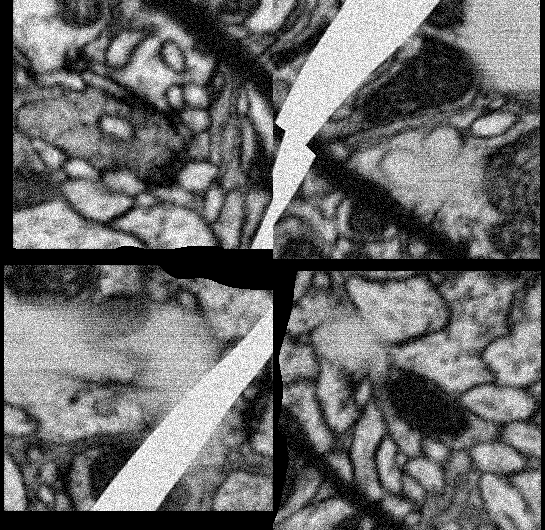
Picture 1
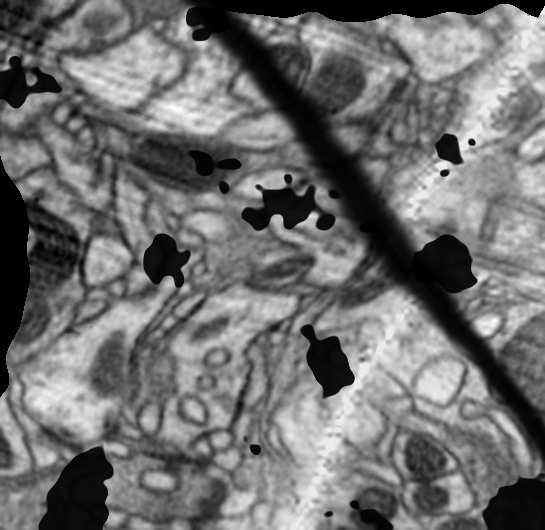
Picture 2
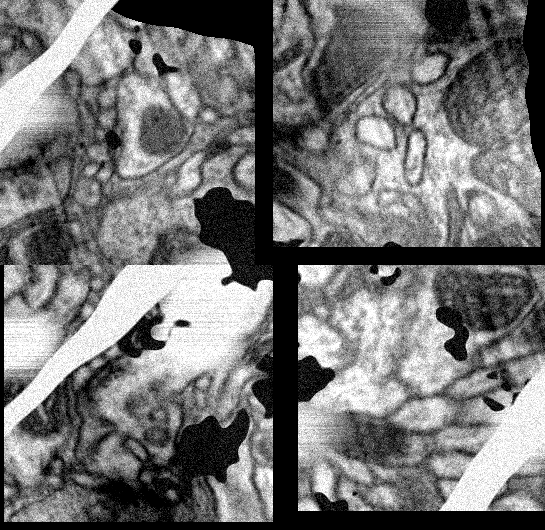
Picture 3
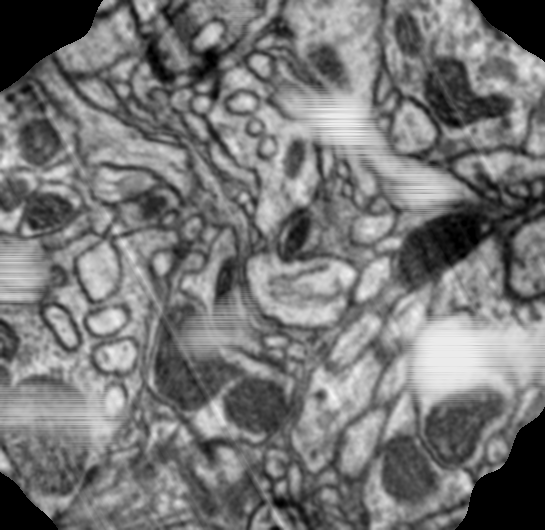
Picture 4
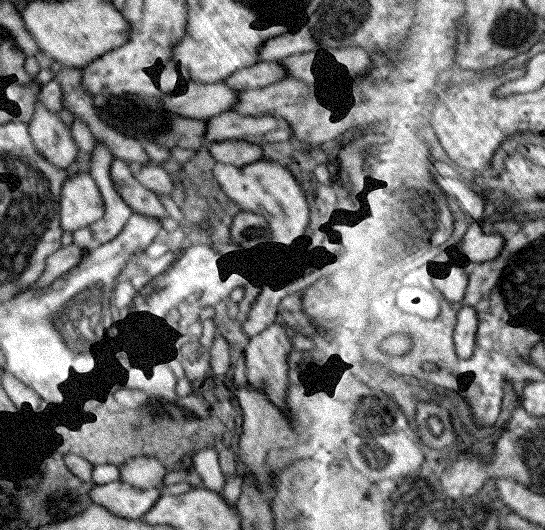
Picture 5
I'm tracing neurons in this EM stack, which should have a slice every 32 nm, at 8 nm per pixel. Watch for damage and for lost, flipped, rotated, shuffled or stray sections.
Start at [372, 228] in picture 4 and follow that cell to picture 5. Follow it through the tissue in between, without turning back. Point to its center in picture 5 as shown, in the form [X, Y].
[155, 179]

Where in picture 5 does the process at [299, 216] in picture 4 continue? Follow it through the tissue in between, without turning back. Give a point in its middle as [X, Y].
[250, 231]

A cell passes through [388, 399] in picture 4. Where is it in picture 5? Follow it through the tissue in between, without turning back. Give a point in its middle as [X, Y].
[262, 74]

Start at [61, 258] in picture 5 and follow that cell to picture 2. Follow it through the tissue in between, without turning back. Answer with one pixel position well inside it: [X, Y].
[89, 309]

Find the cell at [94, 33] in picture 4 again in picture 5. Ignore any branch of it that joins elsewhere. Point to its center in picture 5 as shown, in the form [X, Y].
[204, 518]

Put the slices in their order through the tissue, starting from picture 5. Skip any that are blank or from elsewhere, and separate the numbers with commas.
5, 3, 1, 2, 4

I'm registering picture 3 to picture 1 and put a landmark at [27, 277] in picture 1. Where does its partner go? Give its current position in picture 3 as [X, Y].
[472, 305]

